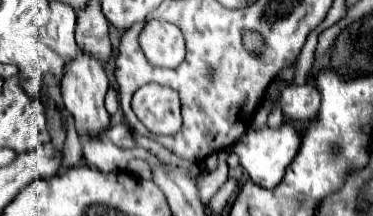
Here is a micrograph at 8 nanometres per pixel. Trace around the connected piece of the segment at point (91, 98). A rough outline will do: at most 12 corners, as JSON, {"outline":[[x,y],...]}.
{"outline":[[78,51],[62,75],[62,99],[80,137],[100,135],[108,77]]}

